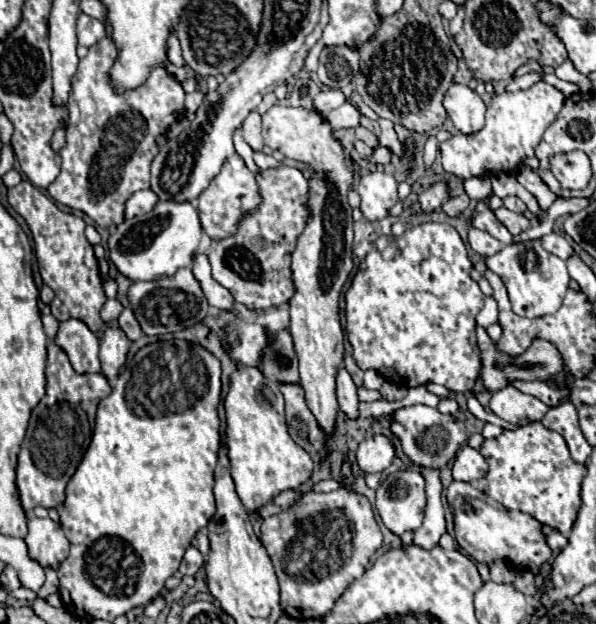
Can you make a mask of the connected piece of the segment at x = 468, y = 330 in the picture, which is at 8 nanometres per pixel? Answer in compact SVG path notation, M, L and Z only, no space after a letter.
M421 223L409 227L403 237L379 237L373 243L371 253L361 261L359 271L345 293L347 331L357 365L363 371L375 369L387 381L407 389L439 383L449 391L469 391L481 369L475 317L485 299L479 285L469 277L471 267L465 243L447 223Z

